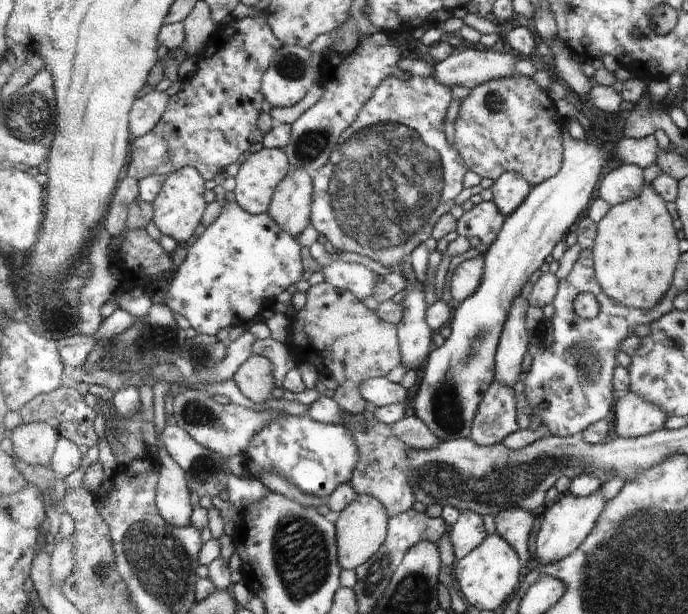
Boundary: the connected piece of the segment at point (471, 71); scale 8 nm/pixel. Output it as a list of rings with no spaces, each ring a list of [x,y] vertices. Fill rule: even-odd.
[[[465,46],[455,50],[451,56],[447,56],[443,62],[433,64],[435,66],[435,78],[445,84],[461,84],[469,90],[507,76],[515,76],[515,64],[517,54],[507,52],[493,52],[493,50],[477,50],[473,46]]]

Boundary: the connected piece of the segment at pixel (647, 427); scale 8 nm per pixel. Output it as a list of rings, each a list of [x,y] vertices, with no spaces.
[[[627,392],[619,398],[617,406],[613,408],[613,436],[617,438],[639,438],[639,436],[649,436],[651,432],[663,430],[665,420],[669,416],[657,406],[647,402],[635,392]]]

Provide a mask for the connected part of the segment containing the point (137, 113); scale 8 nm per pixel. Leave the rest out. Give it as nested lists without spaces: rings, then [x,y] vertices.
[[[153,90],[151,94],[139,98],[137,104],[133,104],[133,110],[131,110],[133,140],[147,136],[149,132],[153,132],[159,126],[159,122],[163,120],[163,114],[169,108],[169,100],[171,100],[171,96],[167,96],[165,92]]]

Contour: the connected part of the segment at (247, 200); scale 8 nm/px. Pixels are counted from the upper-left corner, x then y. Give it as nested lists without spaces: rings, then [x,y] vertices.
[[[263,148],[261,152],[249,154],[243,158],[239,174],[235,176],[235,200],[237,204],[241,204],[241,208],[245,208],[247,212],[251,212],[253,216],[261,216],[267,214],[271,210],[275,192],[281,184],[281,180],[285,180],[291,174],[291,162],[289,162],[289,154],[287,150],[271,150],[271,148]]]

